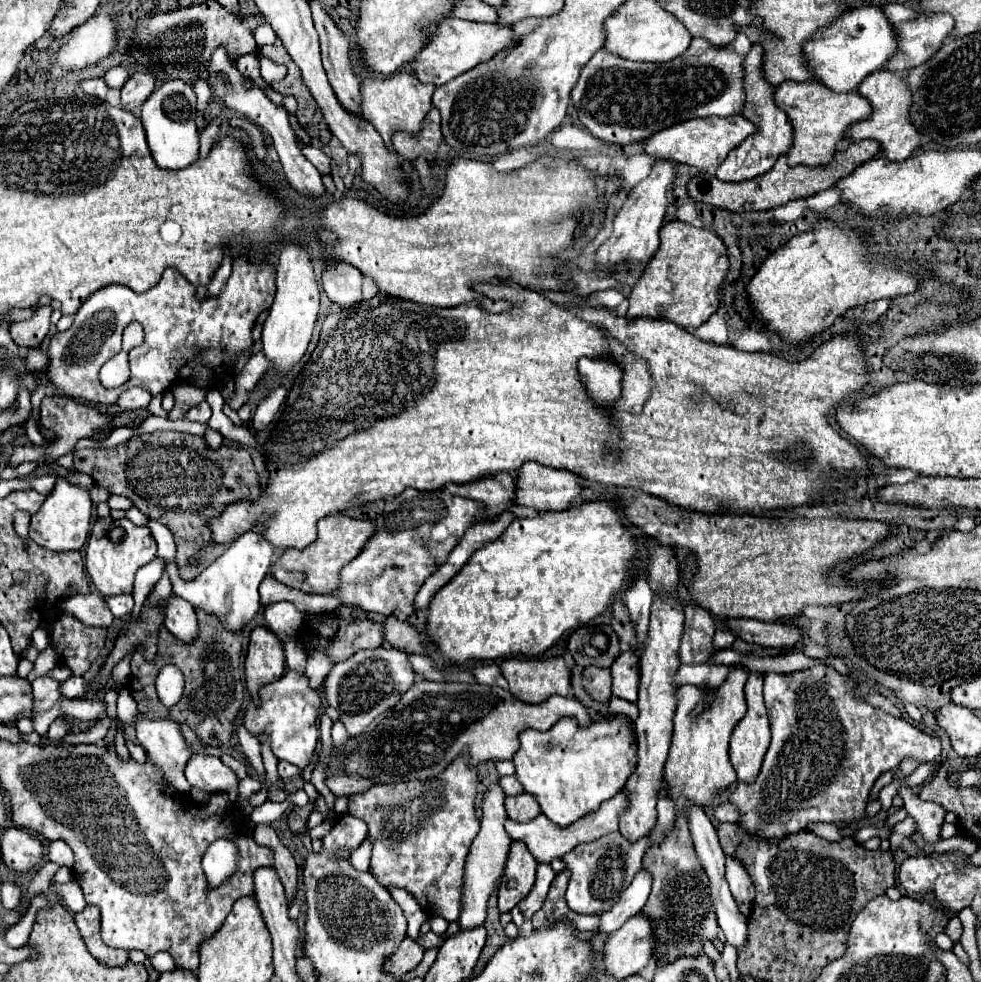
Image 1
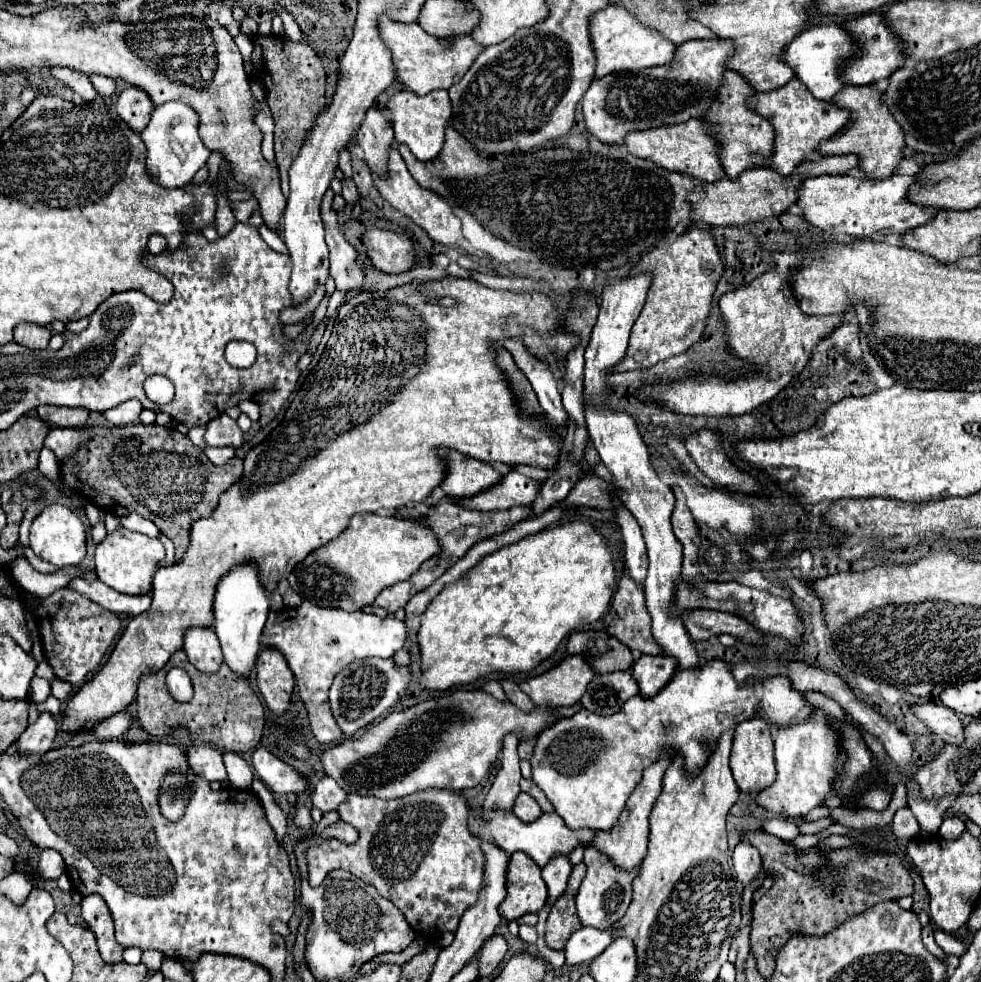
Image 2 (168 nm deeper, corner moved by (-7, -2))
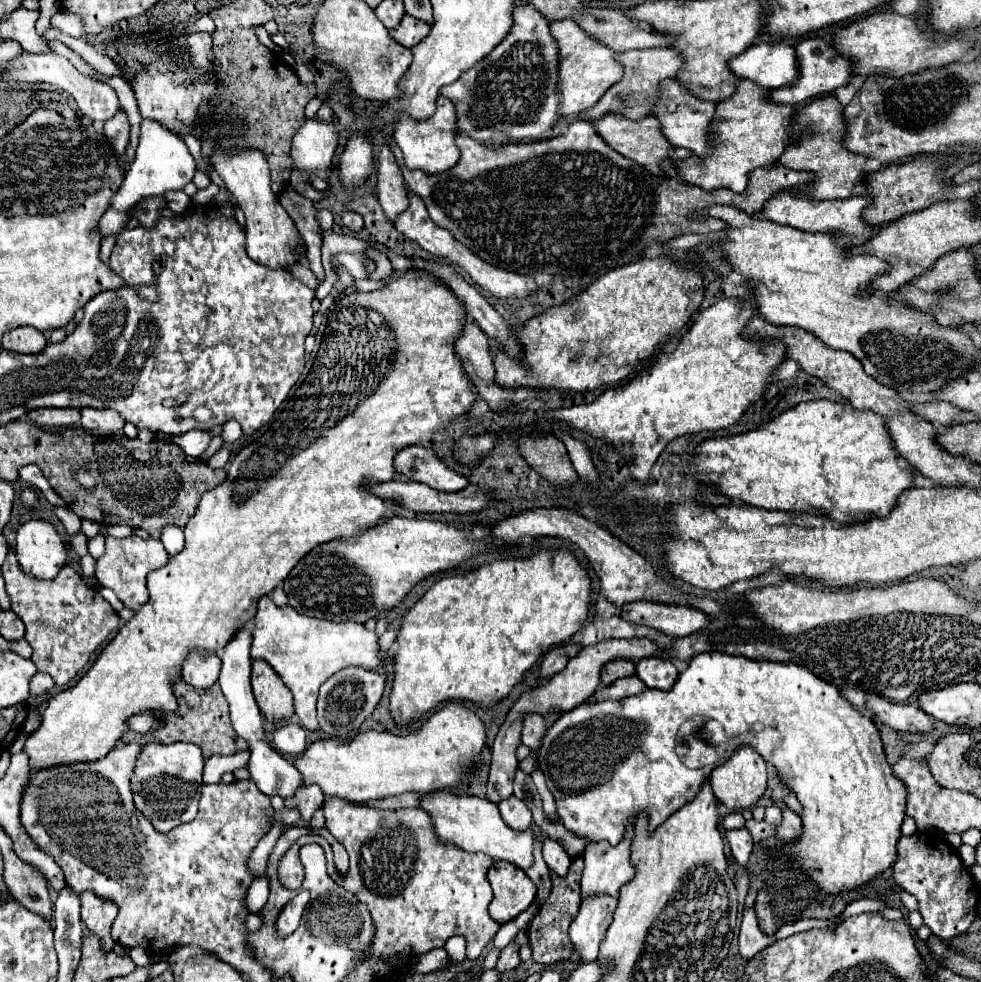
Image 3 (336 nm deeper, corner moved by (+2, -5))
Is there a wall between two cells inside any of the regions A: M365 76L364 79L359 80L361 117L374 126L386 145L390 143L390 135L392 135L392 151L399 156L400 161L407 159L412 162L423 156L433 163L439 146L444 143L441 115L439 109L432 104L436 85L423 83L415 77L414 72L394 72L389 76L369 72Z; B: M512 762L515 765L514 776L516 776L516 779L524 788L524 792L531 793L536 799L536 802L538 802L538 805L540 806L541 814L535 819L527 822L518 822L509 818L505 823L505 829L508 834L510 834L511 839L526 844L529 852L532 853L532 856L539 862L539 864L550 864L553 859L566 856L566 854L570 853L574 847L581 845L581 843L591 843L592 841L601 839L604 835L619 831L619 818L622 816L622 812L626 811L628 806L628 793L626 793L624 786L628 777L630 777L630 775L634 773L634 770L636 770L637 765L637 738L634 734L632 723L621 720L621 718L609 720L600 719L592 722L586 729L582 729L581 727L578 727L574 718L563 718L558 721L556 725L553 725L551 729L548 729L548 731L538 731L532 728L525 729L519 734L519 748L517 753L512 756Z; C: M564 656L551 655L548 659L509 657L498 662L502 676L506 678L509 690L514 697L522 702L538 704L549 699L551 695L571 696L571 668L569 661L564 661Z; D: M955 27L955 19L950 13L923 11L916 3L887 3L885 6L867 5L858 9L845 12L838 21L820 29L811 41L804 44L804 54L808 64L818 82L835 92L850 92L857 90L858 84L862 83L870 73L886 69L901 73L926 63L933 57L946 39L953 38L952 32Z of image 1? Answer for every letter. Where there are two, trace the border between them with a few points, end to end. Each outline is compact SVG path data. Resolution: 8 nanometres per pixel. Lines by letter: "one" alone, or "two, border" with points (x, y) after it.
A: two, border (432, 105), (423, 117), (420, 129), (417, 132), (411, 133), (397, 129), (392, 135)
B: two, border (623, 788), (604, 800), (595, 810), (566, 826), (560, 826), (545, 814), (541, 814)
C: one
D: two, border (883, 7), (885, 16), (898, 36), (897, 51), (886, 62), (884, 68)

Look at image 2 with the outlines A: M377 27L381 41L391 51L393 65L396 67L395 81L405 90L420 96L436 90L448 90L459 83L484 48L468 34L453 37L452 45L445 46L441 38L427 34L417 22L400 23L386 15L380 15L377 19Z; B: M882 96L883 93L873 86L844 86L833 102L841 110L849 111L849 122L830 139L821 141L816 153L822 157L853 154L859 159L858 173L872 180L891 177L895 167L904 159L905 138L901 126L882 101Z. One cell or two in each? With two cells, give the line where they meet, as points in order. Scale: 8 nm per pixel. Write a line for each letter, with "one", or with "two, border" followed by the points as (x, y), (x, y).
A: one
B: one

